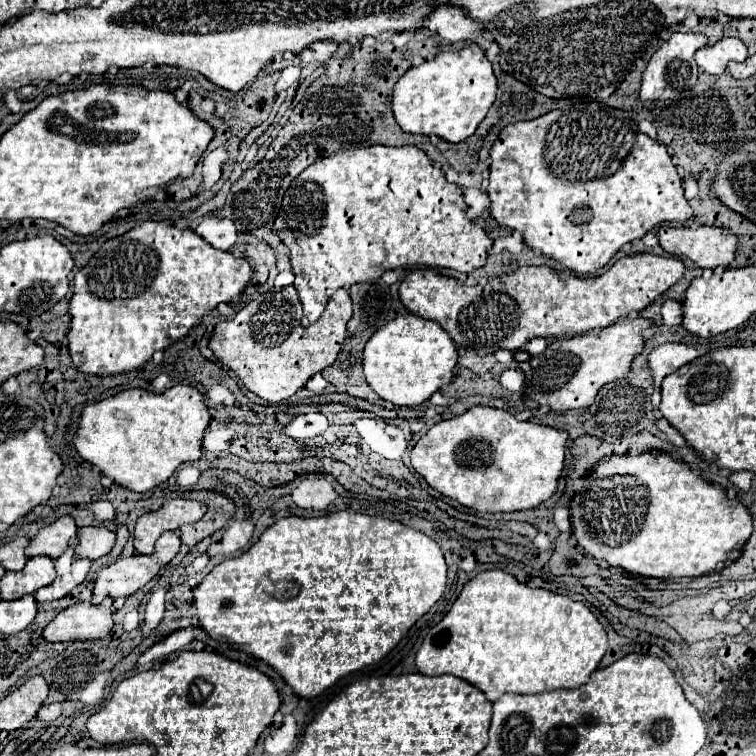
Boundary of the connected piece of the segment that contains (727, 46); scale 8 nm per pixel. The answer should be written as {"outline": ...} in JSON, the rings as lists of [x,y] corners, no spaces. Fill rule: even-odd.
{"outline":[[[723,37],[715,45],[707,45],[695,53],[697,65],[711,75],[719,75],[725,71],[729,61],[743,61],[747,59],[747,47],[741,39]]]}

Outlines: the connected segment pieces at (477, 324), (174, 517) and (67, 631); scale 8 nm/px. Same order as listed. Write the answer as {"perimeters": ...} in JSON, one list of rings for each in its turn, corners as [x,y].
{"perimeters":[[[[635,253],[617,259],[599,277],[577,277],[573,273],[555,271],[543,265],[543,267],[519,267],[515,273],[489,277],[485,285],[475,285],[475,287],[461,285],[453,277],[439,275],[431,269],[415,269],[403,279],[399,287],[399,297],[411,313],[423,319],[437,321],[459,347],[489,355],[495,353],[497,349],[519,351],[525,343],[529,343],[535,337],[545,337],[545,339],[555,339],[563,335],[573,337],[573,335],[589,333],[593,329],[603,329],[615,323],[619,317],[625,317],[633,311],[637,313],[643,311],[653,299],[661,297],[671,285],[675,285],[683,277],[683,273],[685,267],[677,257],[671,255],[659,257],[651,253]]],[[[169,499],[159,511],[145,513],[135,525],[135,549],[137,553],[153,553],[153,545],[163,531],[175,531],[187,523],[195,523],[203,517],[207,505],[191,499]]],[[[105,597],[103,603],[93,605],[79,601],[63,609],[43,631],[51,643],[57,641],[85,641],[101,639],[113,629],[113,599]]]]}

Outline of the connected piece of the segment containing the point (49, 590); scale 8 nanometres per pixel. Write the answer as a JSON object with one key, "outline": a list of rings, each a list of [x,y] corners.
{"outline":[[[69,547],[61,557],[55,559],[57,577],[51,585],[39,589],[35,593],[37,601],[53,601],[69,595],[79,583],[85,581],[91,567],[91,559],[81,559],[75,555],[73,547]]]}

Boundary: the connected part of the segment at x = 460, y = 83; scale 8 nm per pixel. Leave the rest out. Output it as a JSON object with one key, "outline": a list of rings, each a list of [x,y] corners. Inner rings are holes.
{"outline":[[[471,43],[461,51],[439,53],[435,59],[411,67],[393,89],[391,109],[405,133],[437,135],[445,141],[459,143],[475,133],[495,101],[495,93],[497,79],[491,63],[487,61],[485,51],[477,43]]]}

